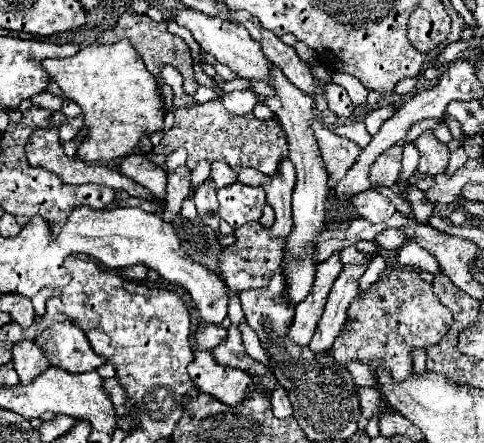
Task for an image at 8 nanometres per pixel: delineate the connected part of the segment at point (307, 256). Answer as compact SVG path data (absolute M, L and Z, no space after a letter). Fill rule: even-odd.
M274 67L274 81L272 87L276 91L276 97L266 97L264 103L276 113L286 137L288 137L288 159L296 167L296 187L292 195L292 215L294 215L294 229L288 237L286 245L286 257L284 257L284 267L286 267L286 283L288 283L288 297L292 303L300 303L314 281L314 269L316 263L312 261L312 249L316 235L324 231L324 219L326 219L326 199L328 199L328 175L326 175L326 163L320 155L320 145L318 139L312 133L312 119L314 119L314 99L310 95L304 95L300 89L296 89L284 73Z

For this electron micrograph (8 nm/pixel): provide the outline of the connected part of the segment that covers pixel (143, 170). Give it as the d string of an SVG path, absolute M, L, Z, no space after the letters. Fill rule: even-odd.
M130 155L122 159L120 173L126 177L132 177L136 183L150 189L154 197L158 199L166 197L166 173L144 155Z

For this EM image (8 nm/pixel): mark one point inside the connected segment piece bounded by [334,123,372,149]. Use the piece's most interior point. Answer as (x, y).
(356, 132)

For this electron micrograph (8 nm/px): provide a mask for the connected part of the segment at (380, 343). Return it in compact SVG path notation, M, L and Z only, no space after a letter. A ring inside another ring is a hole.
M402 267L402 269L394 271L386 281L376 281L372 285L372 289L368 289L364 295L358 295L356 301L352 301L352 305L350 305L348 317L352 319L350 331L340 333L336 337L334 349L332 349L334 359L338 363L348 363L350 359L358 359L358 361L366 363L372 371L374 371L374 365L378 365L378 361L386 361L386 369L390 369L390 373L394 373L396 381L402 381L402 377L410 375L412 349L414 347L426 349L426 347L438 343L452 325L452 311L438 301L438 297L432 291L432 285L422 281L420 275L416 273L416 269L412 269L412 267Z

